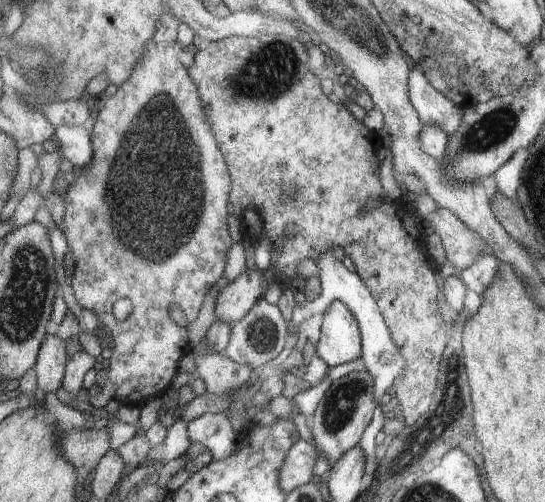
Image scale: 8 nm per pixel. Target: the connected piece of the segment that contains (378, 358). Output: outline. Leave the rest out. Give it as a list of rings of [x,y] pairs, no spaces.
[[[331,250],[320,254],[315,260],[318,267],[321,292],[315,298],[306,300],[303,306],[296,306],[292,310],[292,322],[297,326],[301,320],[312,314],[323,314],[328,304],[337,299],[342,302],[355,317],[360,332],[360,358],[363,360],[366,371],[372,375],[373,390],[377,398],[391,386],[395,378],[404,373],[406,360],[401,356],[391,340],[389,329],[380,313],[379,307],[372,297],[371,291],[363,284],[355,271],[349,271],[340,260],[335,258]]]

